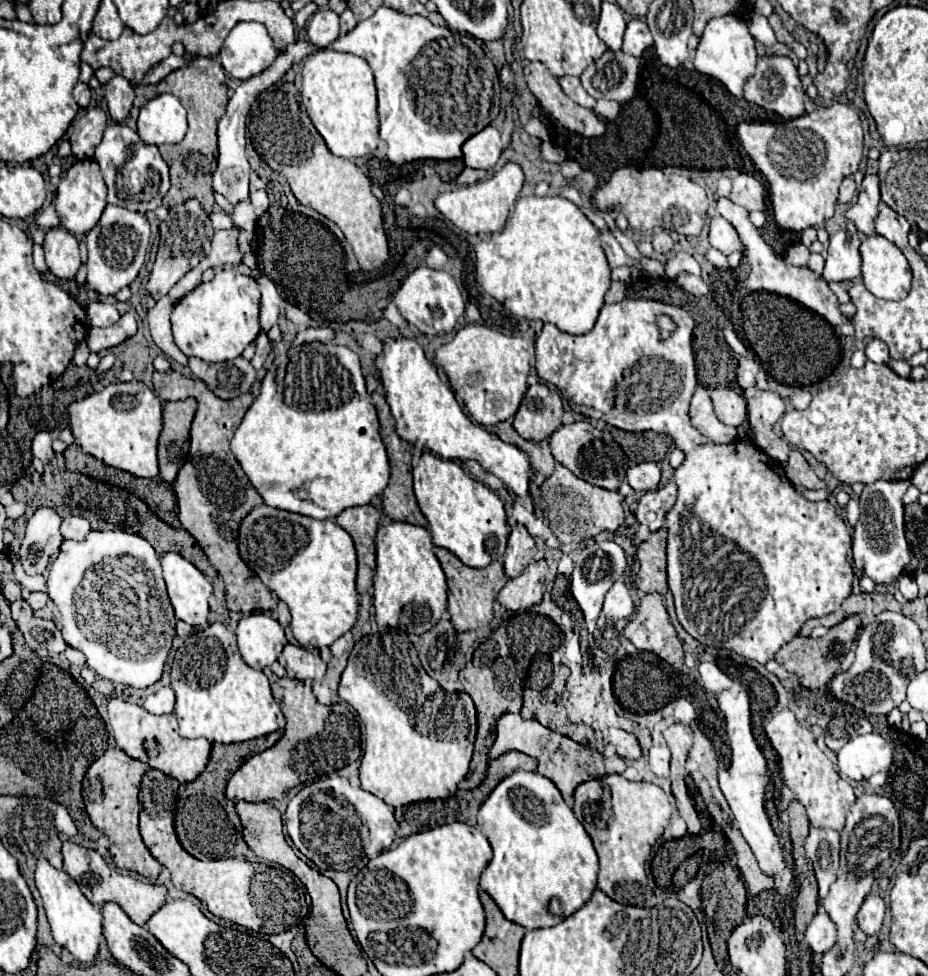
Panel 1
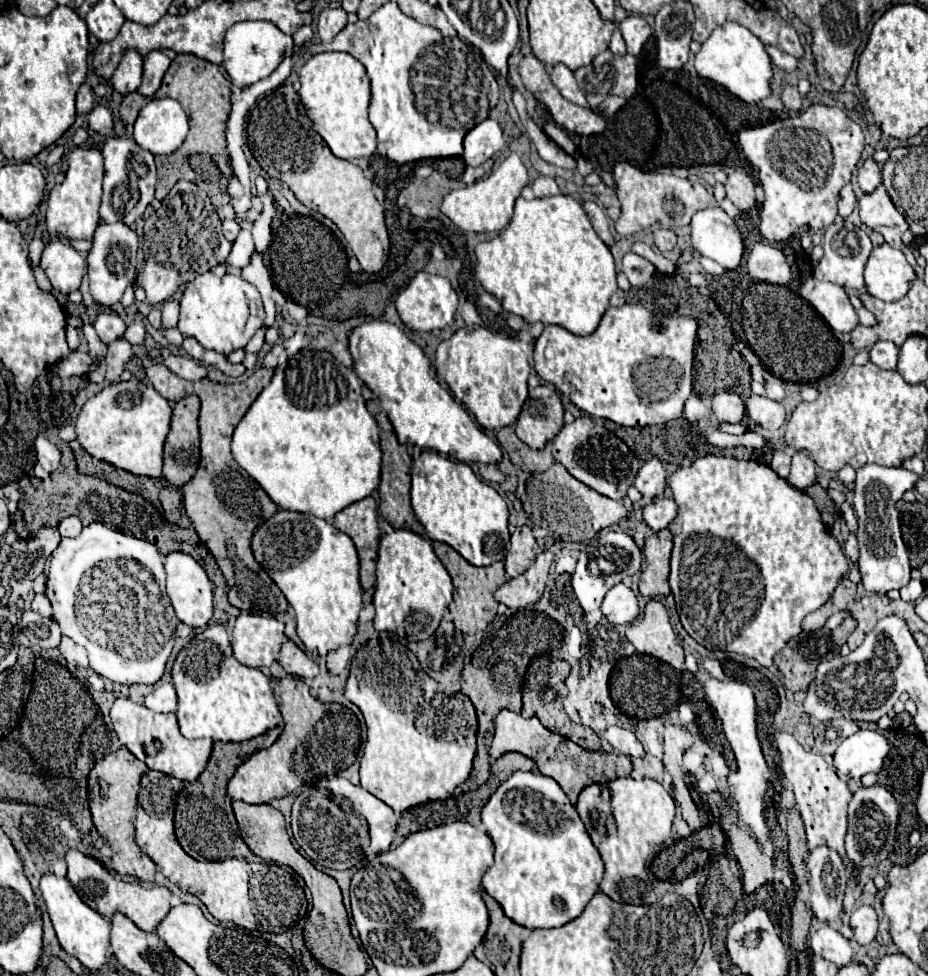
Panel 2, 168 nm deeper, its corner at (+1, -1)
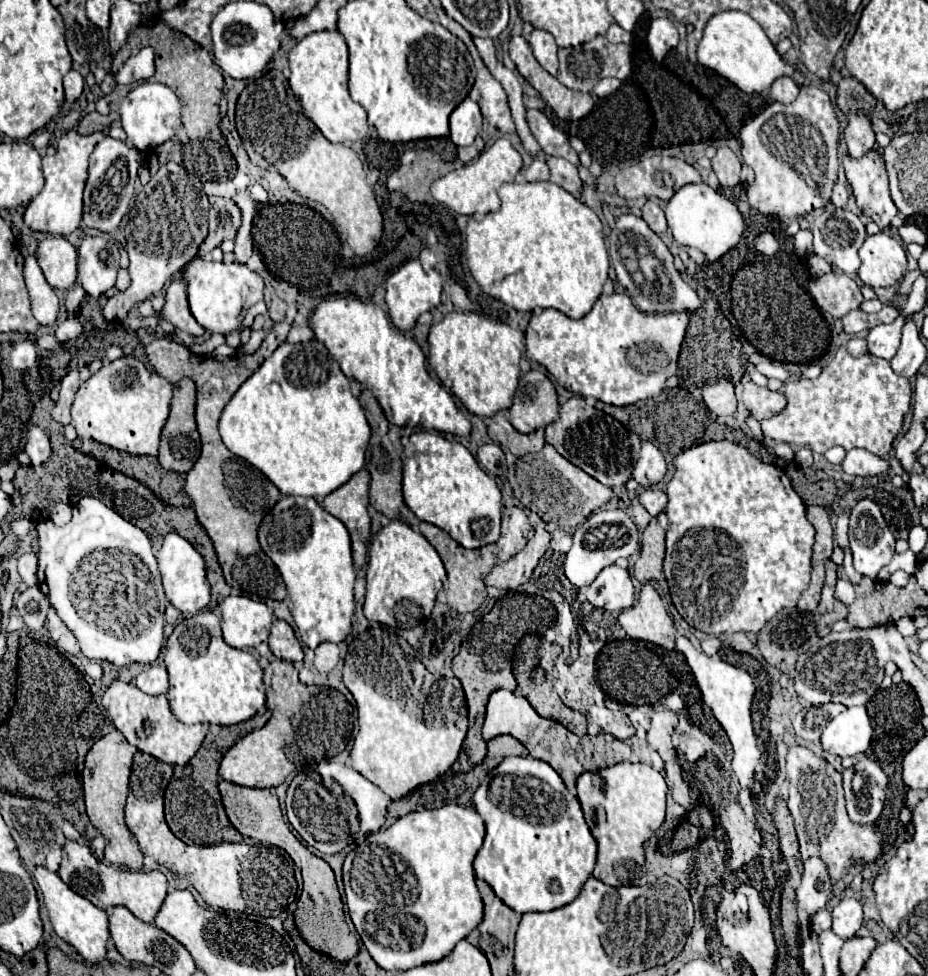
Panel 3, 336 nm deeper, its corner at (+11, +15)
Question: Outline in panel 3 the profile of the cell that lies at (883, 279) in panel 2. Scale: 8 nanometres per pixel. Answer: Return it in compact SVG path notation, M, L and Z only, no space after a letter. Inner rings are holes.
M884 232L866 238L864 246L860 248L860 258L862 266L858 270L858 276L872 288L894 286L908 268L902 244Z

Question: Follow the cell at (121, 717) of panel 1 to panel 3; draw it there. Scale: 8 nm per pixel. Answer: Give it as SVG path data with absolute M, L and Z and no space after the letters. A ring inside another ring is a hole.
M114 680L102 696L102 704L108 710L116 728L124 734L124 738L134 744L140 752L146 752L166 764L188 764L188 760L198 752L208 724L186 726L176 720L172 714L166 696L148 696L134 684L126 684L122 680Z

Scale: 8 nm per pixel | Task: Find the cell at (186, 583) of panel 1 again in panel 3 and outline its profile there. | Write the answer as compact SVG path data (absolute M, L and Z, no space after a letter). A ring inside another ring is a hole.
M174 532L166 534L164 544L162 544L160 552L156 554L156 560L158 560L158 570L162 574L166 598L174 608L178 608L184 614L196 614L204 606L208 606L210 584L206 580L206 564L204 564L204 558L194 550L194 546L186 538L182 538Z

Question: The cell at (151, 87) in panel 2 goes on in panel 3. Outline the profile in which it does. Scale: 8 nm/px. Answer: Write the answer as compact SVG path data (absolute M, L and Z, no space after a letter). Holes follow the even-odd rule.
M142 48L138 54L130 56L116 74L118 84L136 84L154 76L154 50Z

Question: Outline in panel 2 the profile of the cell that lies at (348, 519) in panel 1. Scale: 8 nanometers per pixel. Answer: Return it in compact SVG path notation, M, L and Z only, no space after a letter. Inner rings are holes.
M368 496L340 510L334 516L334 526L346 532L356 544L356 550L360 556L360 584L364 590L372 588L376 582L374 570L376 570L376 550L378 550L378 538L380 538L374 498Z

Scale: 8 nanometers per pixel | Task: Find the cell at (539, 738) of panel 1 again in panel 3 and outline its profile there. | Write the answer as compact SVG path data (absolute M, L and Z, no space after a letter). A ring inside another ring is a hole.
M496 690L490 696L486 720L484 720L484 728L482 728L484 740L492 740L494 736L502 736L502 734L510 734L516 740L520 740L528 748L532 758L548 762L562 776L562 780L564 780L566 788L570 788L570 792L576 792L576 780L582 772L598 770L598 766L592 758L590 736L576 736L568 728L564 728L560 722L538 716L526 698L516 696L510 690Z

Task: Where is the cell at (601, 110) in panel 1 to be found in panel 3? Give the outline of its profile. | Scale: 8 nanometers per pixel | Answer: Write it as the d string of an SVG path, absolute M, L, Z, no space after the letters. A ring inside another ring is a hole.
M602 78L598 84L596 84L596 88L594 88L594 92L602 98L602 96L608 96L608 94L612 94L616 88L620 86L620 80L618 78Z

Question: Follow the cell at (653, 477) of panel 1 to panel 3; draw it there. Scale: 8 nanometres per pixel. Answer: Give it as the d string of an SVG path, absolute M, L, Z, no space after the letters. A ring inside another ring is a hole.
M642 442L642 450L640 450L640 460L634 466L634 480L644 486L650 488L654 484L658 484L668 472L668 464L664 460L664 454L652 444L652 442Z

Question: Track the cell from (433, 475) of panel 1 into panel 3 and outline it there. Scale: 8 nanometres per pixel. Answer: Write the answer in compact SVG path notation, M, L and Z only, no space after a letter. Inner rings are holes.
M414 432L403 450L402 493L406 506L418 520L430 522L448 532L464 548L480 548L498 540L501 531L502 494L494 478L490 478L476 458L456 440L446 440L440 434Z

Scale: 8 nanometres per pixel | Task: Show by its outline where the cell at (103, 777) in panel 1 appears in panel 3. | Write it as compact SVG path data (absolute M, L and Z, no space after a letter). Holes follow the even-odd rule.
M118 730L102 736L90 748L90 752L86 756L86 766L82 772L82 786L84 786L88 818L100 830L100 834L106 838L106 860L116 866L128 866L130 870L140 870L142 852L124 822L124 802L130 792L128 780L130 780L130 766L132 766L134 754L136 754L136 748L132 744L128 744L126 738Z

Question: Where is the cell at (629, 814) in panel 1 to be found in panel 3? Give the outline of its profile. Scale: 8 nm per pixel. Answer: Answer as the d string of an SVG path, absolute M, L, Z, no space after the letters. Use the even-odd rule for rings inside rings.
M648 748L647 764L622 762L602 770L602 778L600 774L596 776L596 772L594 776L590 772L584 772L578 778L578 800L582 804L586 822L598 842L594 878L610 886L646 884L644 844L664 824L668 792L665 781L664 762L654 748ZM661 770L664 771L662 774Z

